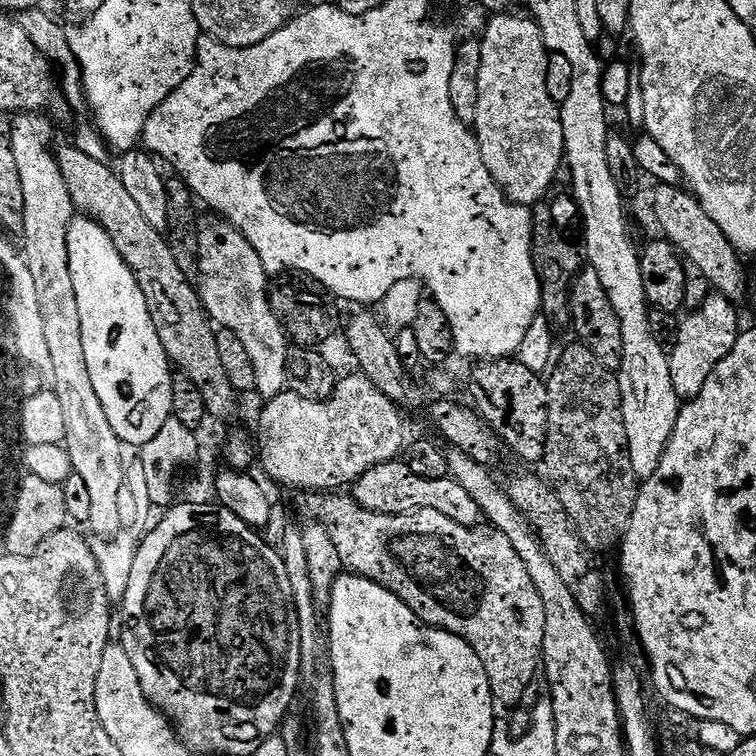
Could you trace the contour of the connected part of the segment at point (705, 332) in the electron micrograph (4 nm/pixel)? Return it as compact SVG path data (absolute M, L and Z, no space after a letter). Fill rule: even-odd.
M719 294L709 295L702 307L689 311L688 317L680 324L676 332L676 341L668 352L670 362L670 382L674 382L674 390L680 395L681 401L687 402L706 386L706 378L714 374L714 366L726 358L734 350L736 340L742 331L737 305Z

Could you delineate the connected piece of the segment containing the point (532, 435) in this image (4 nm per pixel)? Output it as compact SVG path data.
M514 358L481 361L473 368L470 394L481 419L522 461L541 463L548 432L548 388L543 377Z

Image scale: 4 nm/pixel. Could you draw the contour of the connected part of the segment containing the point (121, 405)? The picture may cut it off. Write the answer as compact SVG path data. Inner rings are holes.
M80 214L70 222L66 246L70 258L70 278L74 278L74 298L78 298L78 314L82 317L82 347L86 350L86 370L90 370L90 382L94 382L98 402L102 402L102 410L106 410L106 418L110 418L114 434L118 434L125 445L142 446L150 442L150 438L154 438L168 420L173 419L173 365L158 338L158 330L154 330L154 322L146 306L146 294L142 294L142 286L138 286L130 266L126 266L122 254L118 254L118 246L114 246L110 234L106 234L98 222Z

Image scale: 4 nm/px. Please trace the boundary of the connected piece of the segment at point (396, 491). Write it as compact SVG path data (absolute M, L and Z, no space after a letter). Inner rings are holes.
M399 459L376 465L362 474L355 482L354 498L366 510L378 514L405 516L408 512L417 512L423 508L438 510L438 514L446 514L446 518L467 528L477 527L482 520L478 502L474 502L474 498L470 498L470 494L466 494L466 490L462 490L456 480L418 478L418 474L412 473Z

